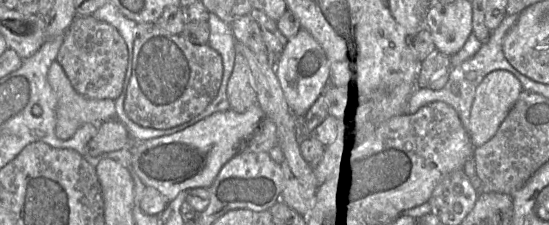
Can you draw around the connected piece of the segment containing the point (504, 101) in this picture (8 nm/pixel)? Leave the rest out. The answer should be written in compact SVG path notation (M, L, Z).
M506 70L494 71L483 79L477 87L468 124L475 148L497 133L522 91L520 81Z

